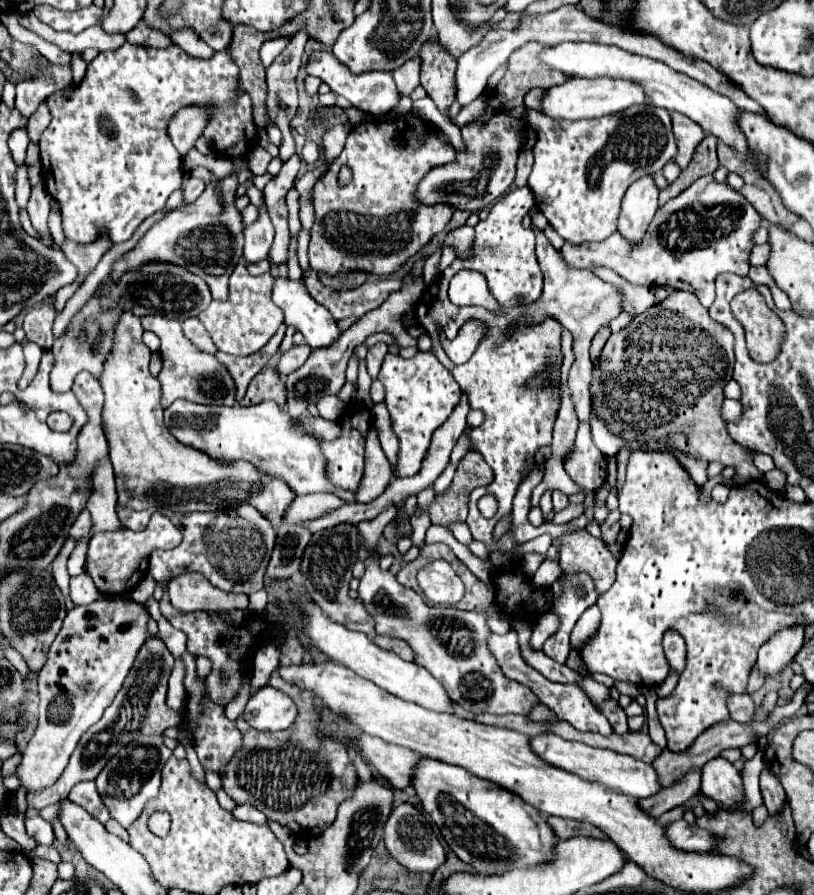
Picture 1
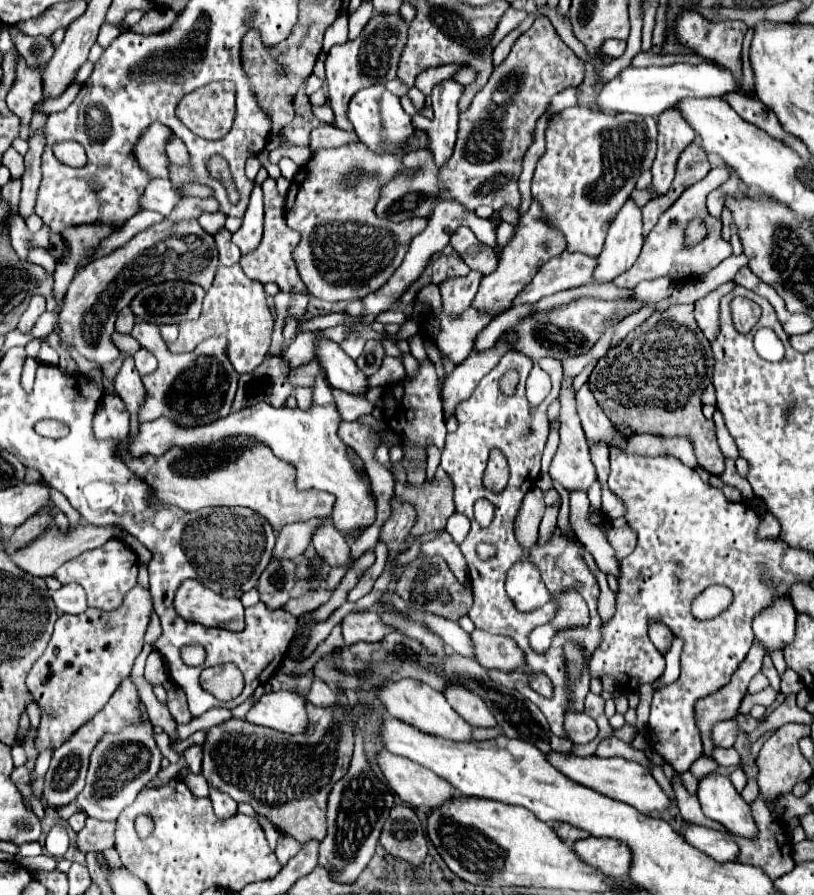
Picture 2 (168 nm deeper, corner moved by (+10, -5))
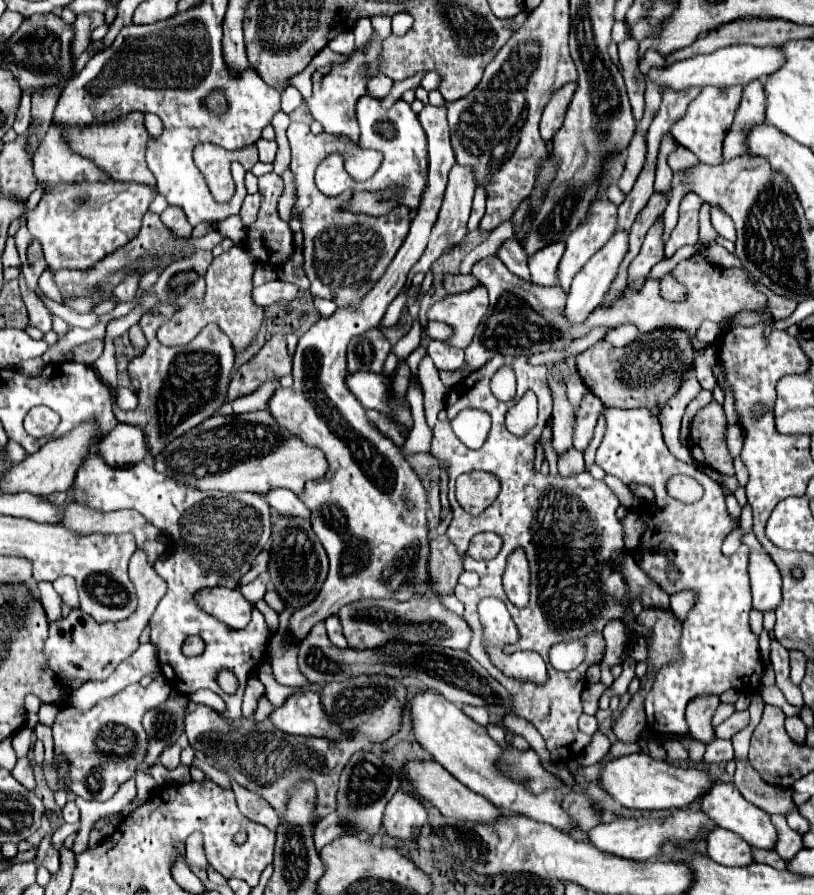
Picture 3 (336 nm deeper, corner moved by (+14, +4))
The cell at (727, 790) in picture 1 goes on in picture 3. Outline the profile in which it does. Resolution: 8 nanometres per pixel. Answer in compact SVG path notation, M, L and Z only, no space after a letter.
M716 781L708 795L704 793L700 797L700 807L702 811L720 827L724 829L730 829L734 833L738 833L744 841L748 841L750 845L754 847L760 847L760 849L774 849L774 843L776 843L776 829L774 825L770 823L770 815L762 809L758 809L756 805L752 805L750 801L746 801L742 797L742 793L736 789L734 783L730 781Z

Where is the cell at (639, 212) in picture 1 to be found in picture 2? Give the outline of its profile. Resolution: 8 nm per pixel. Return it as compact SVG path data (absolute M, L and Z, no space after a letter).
M628 200L608 230L608 238L594 268L594 282L606 284L624 274L642 250L642 212Z

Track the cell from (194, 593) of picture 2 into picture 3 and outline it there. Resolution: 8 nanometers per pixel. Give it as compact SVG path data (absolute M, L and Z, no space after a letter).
M226 587L200 589L194 595L194 601L202 611L226 623L232 629L244 629L250 621L252 603L248 603L238 589L226 589Z

